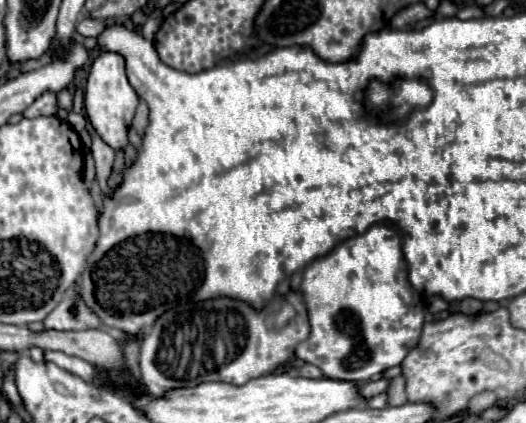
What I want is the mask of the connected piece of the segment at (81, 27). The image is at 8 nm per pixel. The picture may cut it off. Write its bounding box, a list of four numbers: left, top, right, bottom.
[75,17,117,37]

